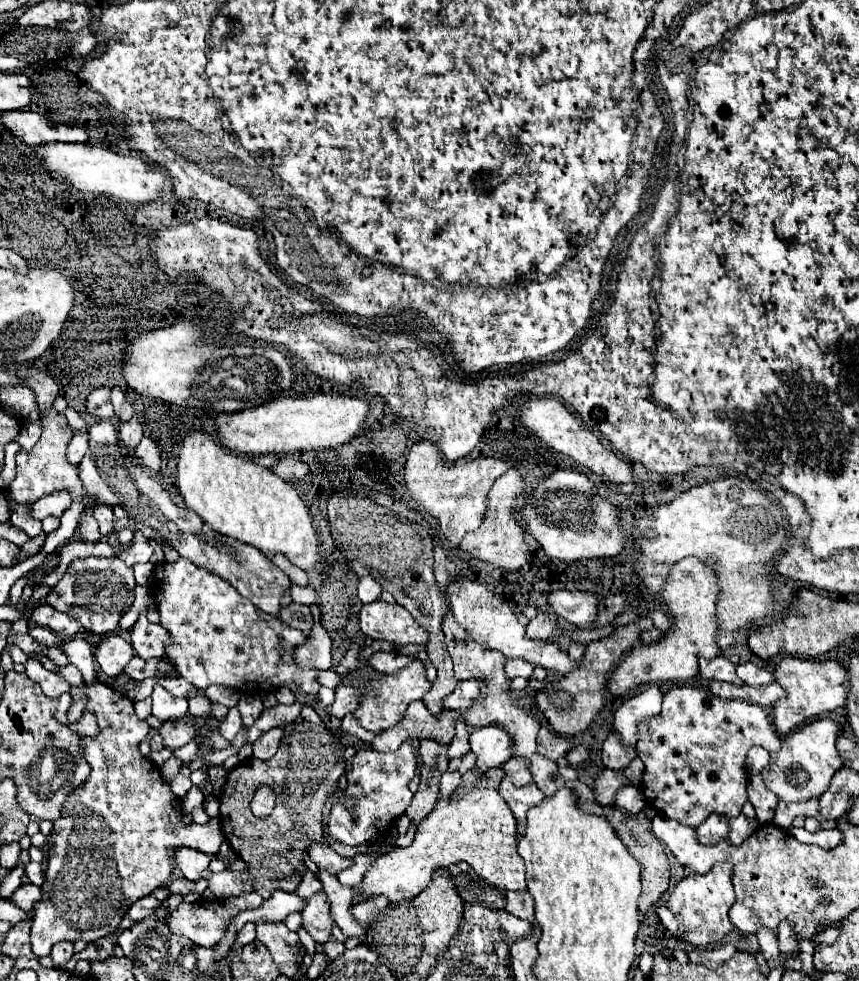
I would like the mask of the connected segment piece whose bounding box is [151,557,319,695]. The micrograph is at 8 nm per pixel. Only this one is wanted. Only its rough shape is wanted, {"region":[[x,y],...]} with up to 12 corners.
{"region":[[179,557],[151,587],[197,689],[317,695],[305,635]]}

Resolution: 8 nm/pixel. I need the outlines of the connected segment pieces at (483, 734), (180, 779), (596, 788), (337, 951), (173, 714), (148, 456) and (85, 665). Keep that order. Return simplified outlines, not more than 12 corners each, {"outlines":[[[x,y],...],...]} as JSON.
{"outlines":[[[497,725],[469,741],[475,769],[485,773],[511,759],[513,739]],[[182,773],[172,780],[173,793],[183,799],[192,786],[190,778]],[[603,769],[593,783],[599,805],[613,805],[625,777],[621,771]],[[329,939],[323,953],[333,961],[345,951],[341,941]],[[155,685],[153,715],[161,723],[187,717],[187,699]],[[144,436],[135,457],[149,471],[161,467],[159,447]],[[67,639],[59,649],[79,667],[95,681],[95,655],[87,641]]]}

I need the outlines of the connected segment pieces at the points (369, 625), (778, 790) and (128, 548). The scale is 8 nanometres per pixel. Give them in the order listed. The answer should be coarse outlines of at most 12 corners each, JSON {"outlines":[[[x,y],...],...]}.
{"outlines":[[[373,601],[361,631],[397,645],[425,645],[429,633],[397,603]],[[819,719],[783,739],[761,771],[781,801],[819,797],[841,759],[839,725]],[[129,517],[115,521],[107,543],[127,567],[147,563],[149,539]]]}

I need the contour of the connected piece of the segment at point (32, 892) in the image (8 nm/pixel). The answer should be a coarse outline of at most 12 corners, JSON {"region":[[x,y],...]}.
{"region":[[31,883],[21,885],[9,901],[33,911],[41,899],[41,889]]}

